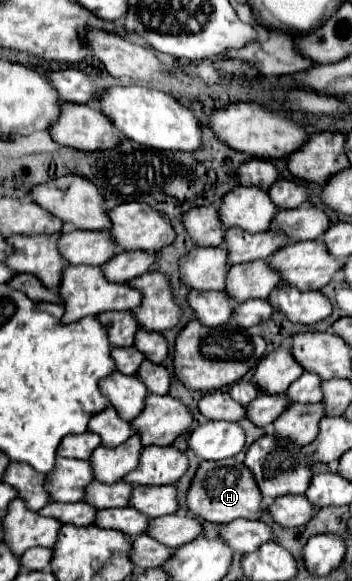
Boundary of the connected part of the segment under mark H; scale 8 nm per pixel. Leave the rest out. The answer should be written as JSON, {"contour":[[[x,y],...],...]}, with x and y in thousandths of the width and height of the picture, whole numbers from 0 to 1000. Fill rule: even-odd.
{"contour":[[[662,788],[616,795],[571,795],[531,843],[531,878],[565,895],[616,902],[645,902],[651,895],[668,892],[736,895],[741,861],[747,854],[730,833],[719,833],[719,816],[696,799],[673,799]]]}

